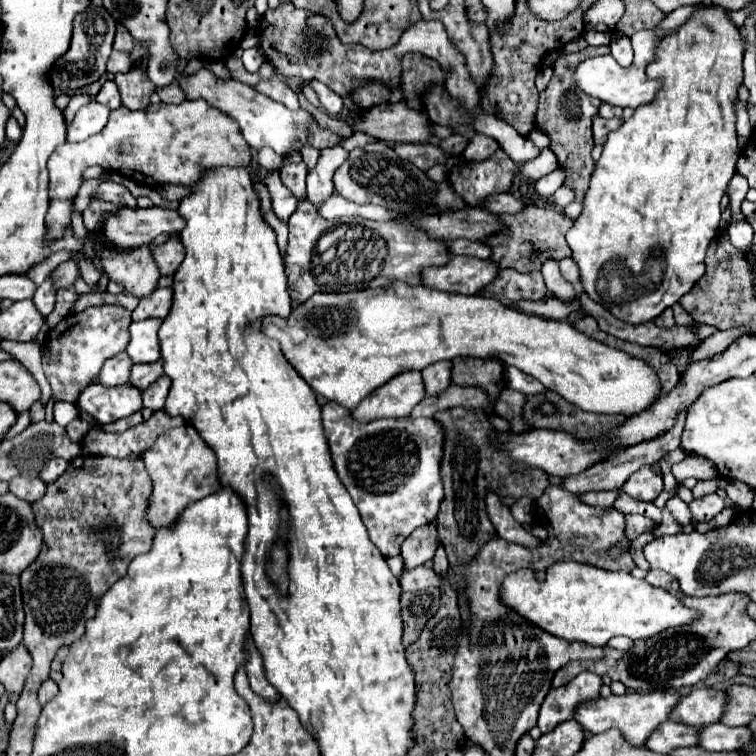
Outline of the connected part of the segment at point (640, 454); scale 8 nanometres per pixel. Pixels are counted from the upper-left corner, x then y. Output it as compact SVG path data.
M681 414L681 418L677 420L677 424L673 426L673 430L669 430L665 436L661 436L657 440L641 442L641 446L625 448L621 454L615 454L613 458L607 458L605 462L599 462L599 464L587 468L585 472L581 472L577 476L565 478L563 488L569 490L569 492L575 492L575 494L583 494L583 492L591 492L591 490L617 490L617 488L621 488L627 482L627 478L633 472L637 472L641 466L659 462L667 452L671 452L671 450L675 450L679 446L679 438L681 438L681 432L683 432L683 422L685 422L685 414Z

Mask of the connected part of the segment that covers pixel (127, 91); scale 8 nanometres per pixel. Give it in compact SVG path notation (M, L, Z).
M139 68L129 70L127 74L115 74L115 82L121 92L121 102L129 110L145 110L149 106L149 96L155 86L149 82L149 76Z

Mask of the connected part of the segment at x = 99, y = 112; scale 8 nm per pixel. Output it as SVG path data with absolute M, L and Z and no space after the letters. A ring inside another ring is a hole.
M91 100L89 104L85 104L75 120L71 122L71 126L67 128L67 140L69 142L81 142L97 132L101 132L107 124L107 118L109 118L109 108L107 106L101 106L97 100Z

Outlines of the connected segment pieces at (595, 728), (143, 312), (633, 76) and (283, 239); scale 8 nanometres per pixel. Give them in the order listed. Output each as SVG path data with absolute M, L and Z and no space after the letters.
M627 692L623 696L611 694L609 698L597 698L597 700L583 702L577 708L575 720L583 726L587 734L601 734L611 728L619 728L625 734L625 740L629 744L643 746L649 734L653 734L657 726L667 722L671 710L677 706L679 700L681 696L675 692Z
M157 288L149 298L143 298L141 304L133 310L133 320L145 318L165 318L171 310L173 288Z
M641 30L641 32L635 32L631 36L631 42L633 42L633 50L635 50L635 60L629 68L619 66L613 56L587 58L575 70L575 84L581 90L585 90L585 94L589 94L593 98L599 98L603 102L609 102L613 106L621 106L621 108L625 108L625 106L637 108L637 106L653 102L657 90L661 88L661 80L649 80L647 74L645 74L645 68L655 58L659 36L653 30Z
M273 210L265 212L265 222L273 228L273 232L277 234L277 242L279 242L279 250L283 252L287 248L287 224L281 222Z

